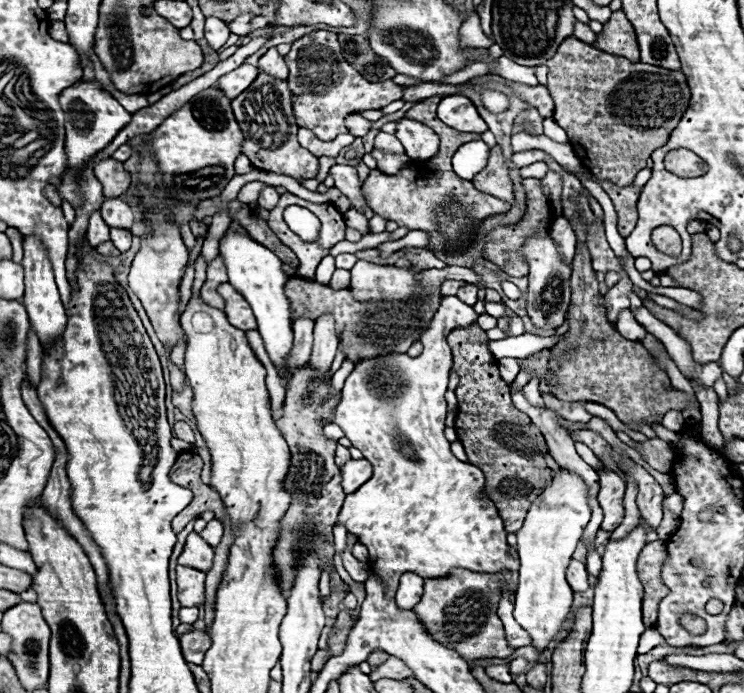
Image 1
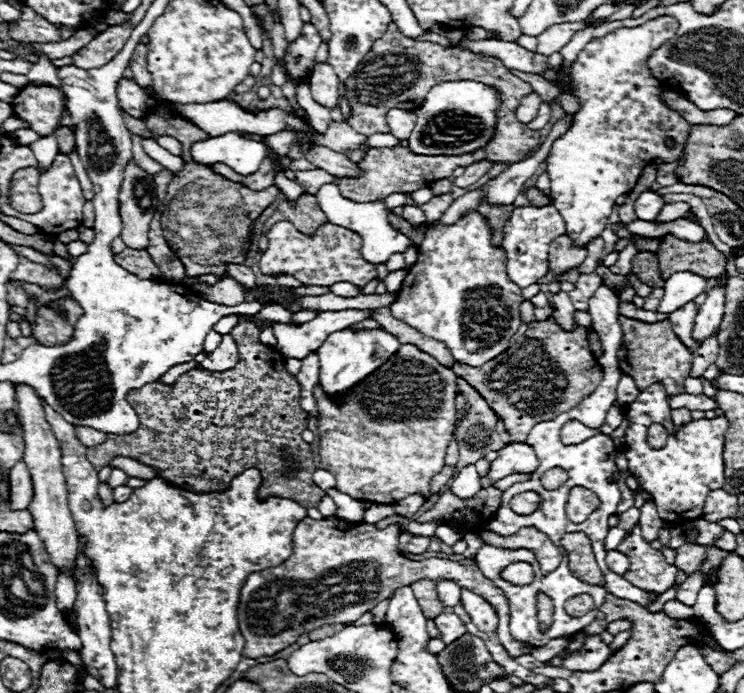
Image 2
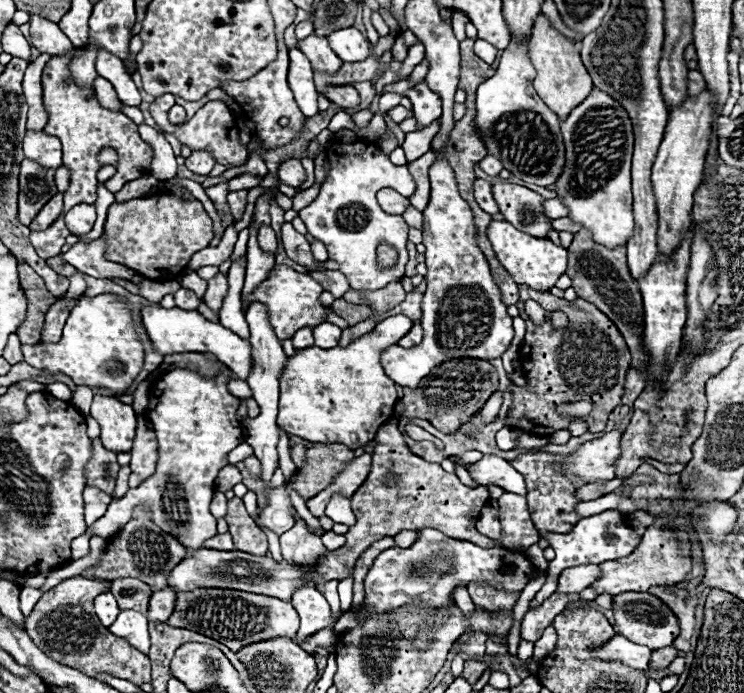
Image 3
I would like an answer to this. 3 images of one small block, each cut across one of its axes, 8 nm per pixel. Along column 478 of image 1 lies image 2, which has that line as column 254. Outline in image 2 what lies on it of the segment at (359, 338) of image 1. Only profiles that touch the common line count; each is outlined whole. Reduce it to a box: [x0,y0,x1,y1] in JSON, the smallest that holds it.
[230,266,256,288]

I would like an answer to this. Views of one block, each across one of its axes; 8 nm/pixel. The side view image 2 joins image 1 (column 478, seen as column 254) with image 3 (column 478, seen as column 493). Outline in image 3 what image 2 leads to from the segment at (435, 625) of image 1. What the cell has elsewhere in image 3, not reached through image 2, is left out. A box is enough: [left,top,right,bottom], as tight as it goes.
[468,582,518,612]

